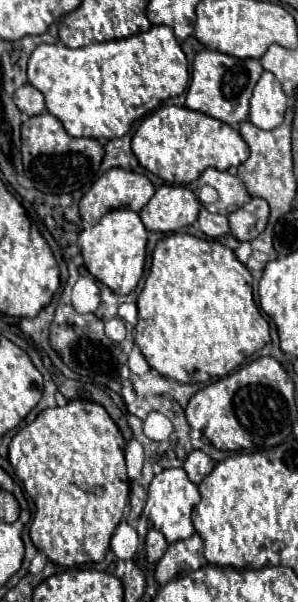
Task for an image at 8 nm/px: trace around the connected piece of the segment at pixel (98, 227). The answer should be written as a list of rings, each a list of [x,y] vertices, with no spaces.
[[[114,209],[108,211],[96,225],[86,227],[78,245],[84,257],[84,265],[98,281],[108,285],[116,295],[128,295],[136,289],[146,261],[146,227],[136,211],[130,209]]]

